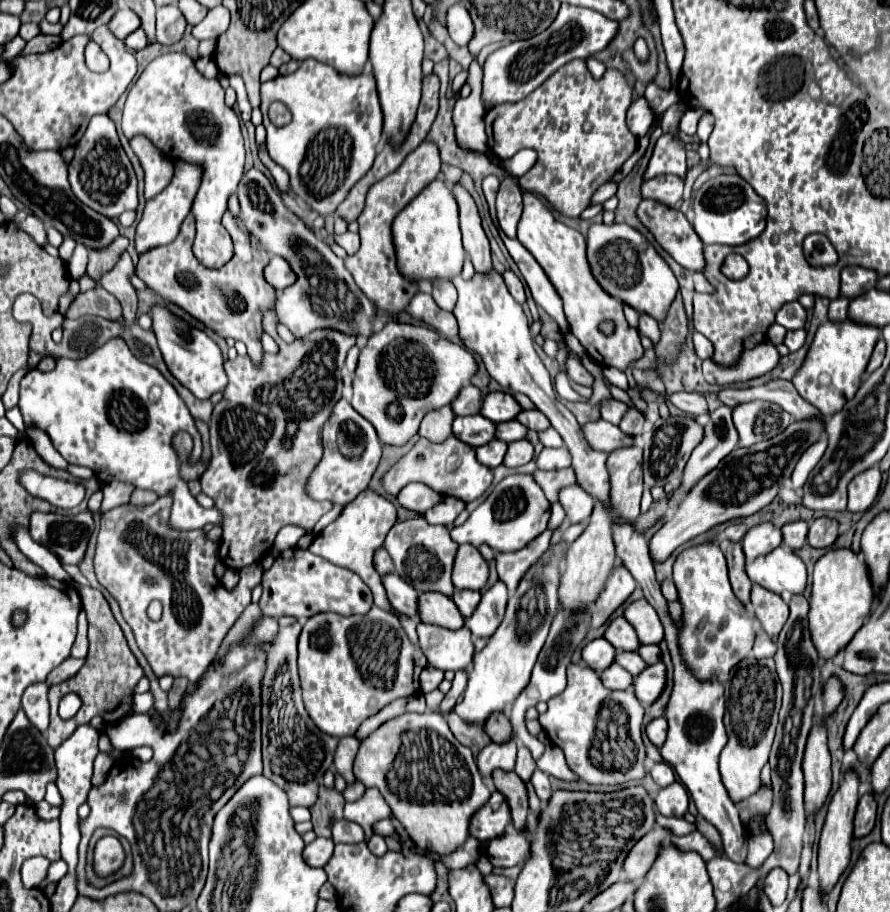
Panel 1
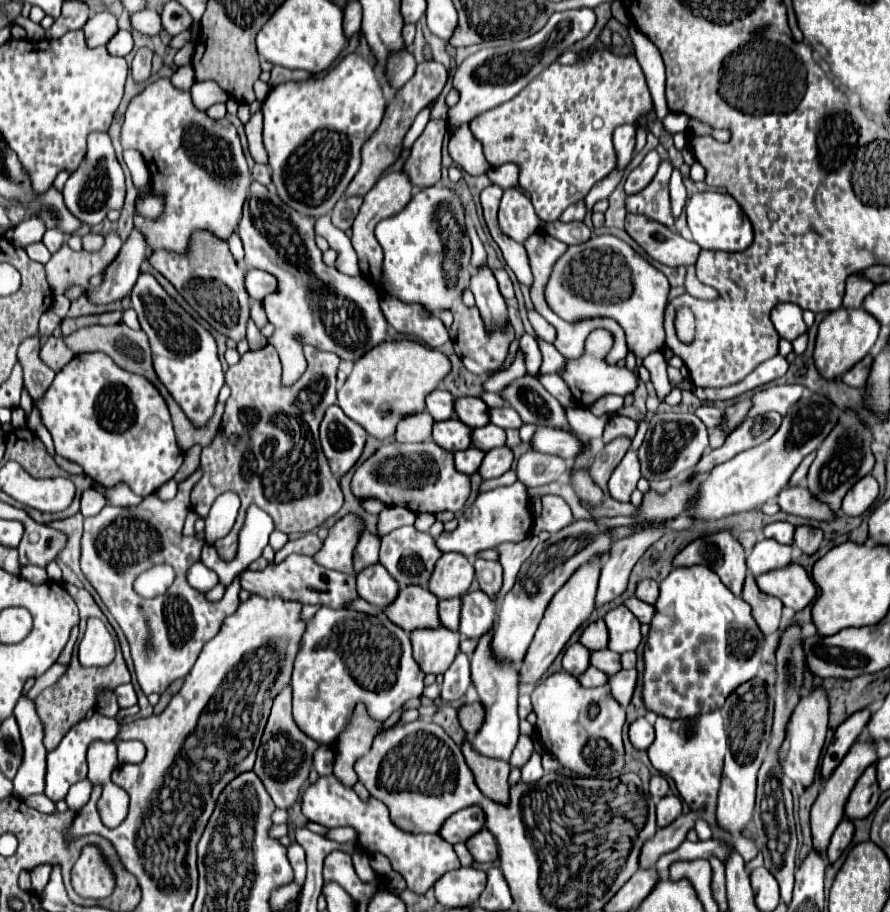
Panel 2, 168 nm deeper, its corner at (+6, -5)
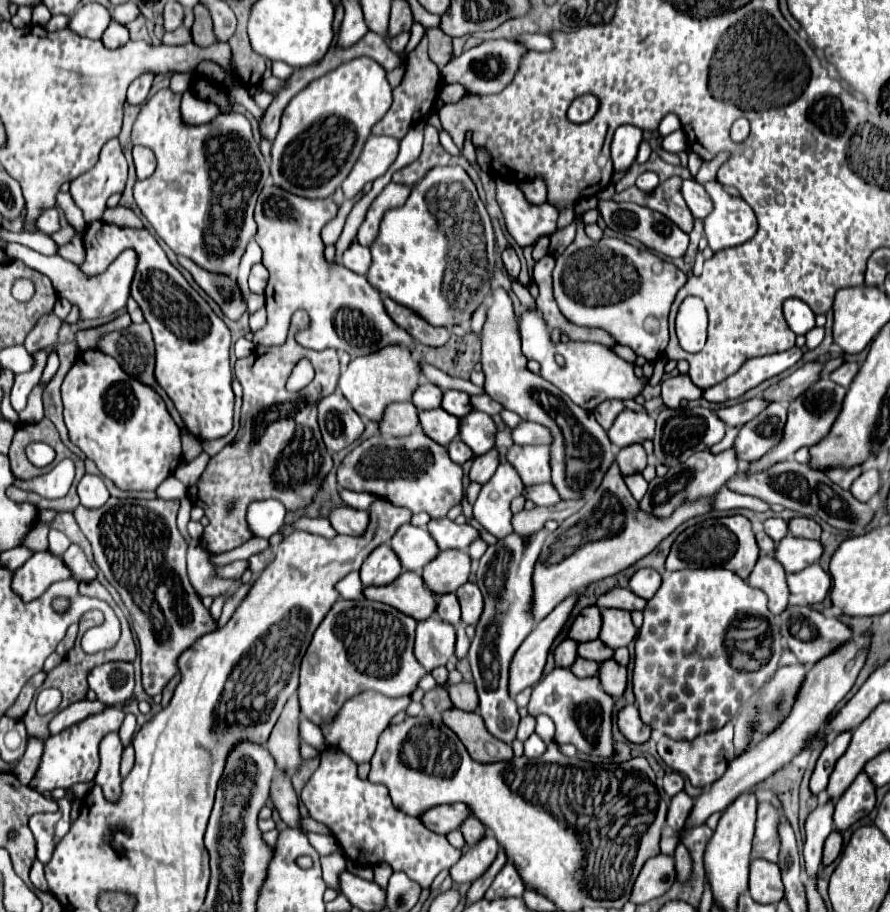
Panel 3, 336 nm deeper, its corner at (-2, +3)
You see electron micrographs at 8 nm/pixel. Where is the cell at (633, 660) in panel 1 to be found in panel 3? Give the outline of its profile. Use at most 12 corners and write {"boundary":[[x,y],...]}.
{"boundary":[[600,640],[582,642],[578,656],[606,662],[614,650]]}

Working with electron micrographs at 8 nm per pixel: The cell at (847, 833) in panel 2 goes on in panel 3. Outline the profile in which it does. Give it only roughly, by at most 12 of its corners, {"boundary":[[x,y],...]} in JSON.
{"boundary":[[838,830],[826,838],[822,864],[832,864],[842,852],[842,834]]}

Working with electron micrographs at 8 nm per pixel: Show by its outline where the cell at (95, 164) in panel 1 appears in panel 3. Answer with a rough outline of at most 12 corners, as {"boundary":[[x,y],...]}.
{"boundary":[[118,138],[92,170],[70,182],[86,224],[102,220],[106,200],[124,192],[128,162]]}

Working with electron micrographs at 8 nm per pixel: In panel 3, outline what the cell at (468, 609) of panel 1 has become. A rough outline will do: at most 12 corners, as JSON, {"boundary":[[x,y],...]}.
{"boundary":[[442,594],[436,614],[444,622],[460,624],[456,594]]}

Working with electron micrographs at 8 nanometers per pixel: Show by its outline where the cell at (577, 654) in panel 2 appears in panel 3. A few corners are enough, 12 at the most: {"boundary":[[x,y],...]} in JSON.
{"boundary":[[566,638],[556,650],[558,666],[570,668],[578,658],[578,642]]}

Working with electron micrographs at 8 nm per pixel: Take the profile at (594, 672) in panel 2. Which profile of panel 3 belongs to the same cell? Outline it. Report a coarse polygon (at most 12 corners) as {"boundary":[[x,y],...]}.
{"boundary":[[578,658],[570,670],[578,678],[598,674],[600,664]]}

